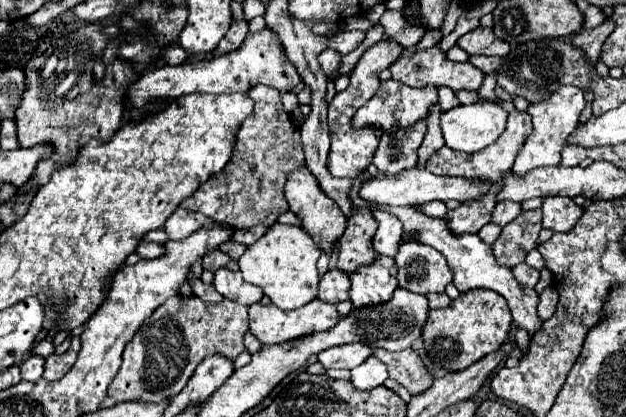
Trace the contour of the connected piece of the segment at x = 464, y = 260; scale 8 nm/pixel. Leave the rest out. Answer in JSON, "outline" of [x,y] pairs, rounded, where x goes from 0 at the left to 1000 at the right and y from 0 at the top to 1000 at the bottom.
{"outline":[[[613,496],[613,506],[626,506],[626,516],[633,516],[642,530],[649,554],[665,554],[665,573],[671,573],[671,583],[684,583],[712,612],[716,635],[725,650],[725,683],[735,703],[744,703],[751,693],[786,693],[812,722],[812,736],[818,746],[818,765],[827,784],[840,789],[847,803],[853,803],[866,784],[866,770],[856,751],[856,731],[859,731],[856,698],[831,688],[831,679],[821,669],[818,650],[812,640],[802,640],[792,631],[786,592],[780,583],[773,583],[764,564],[728,568],[716,554],[716,544],[709,544],[709,525],[681,520],[677,511],[668,511],[665,496]]]}

